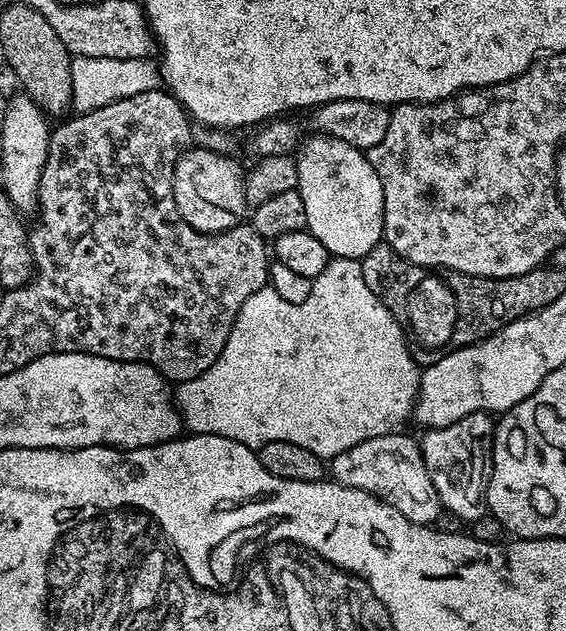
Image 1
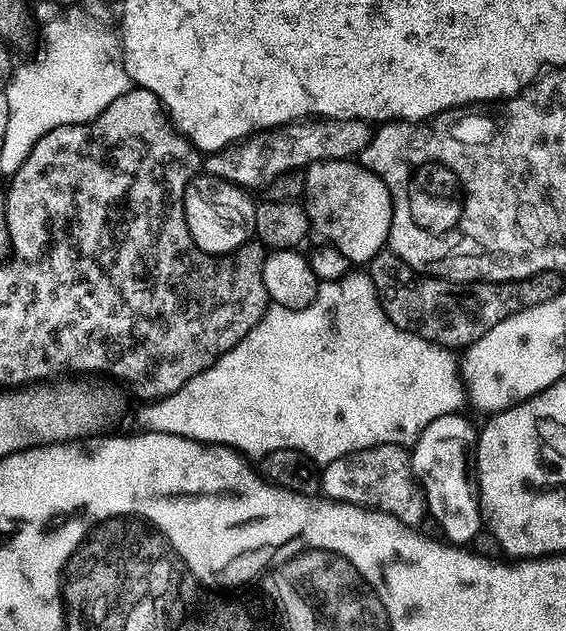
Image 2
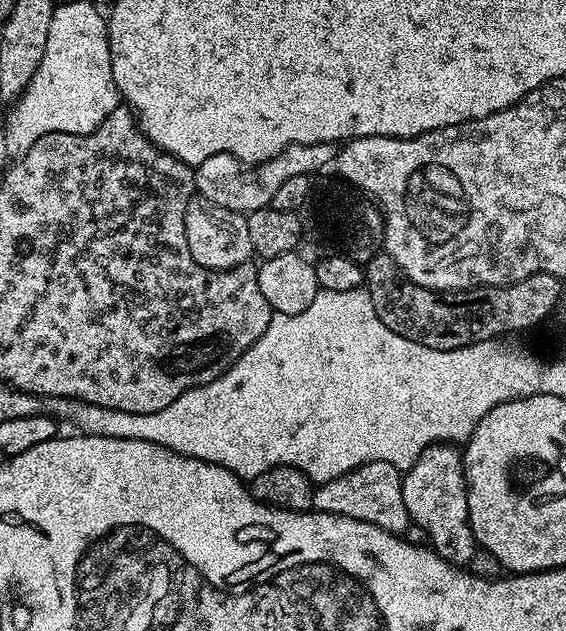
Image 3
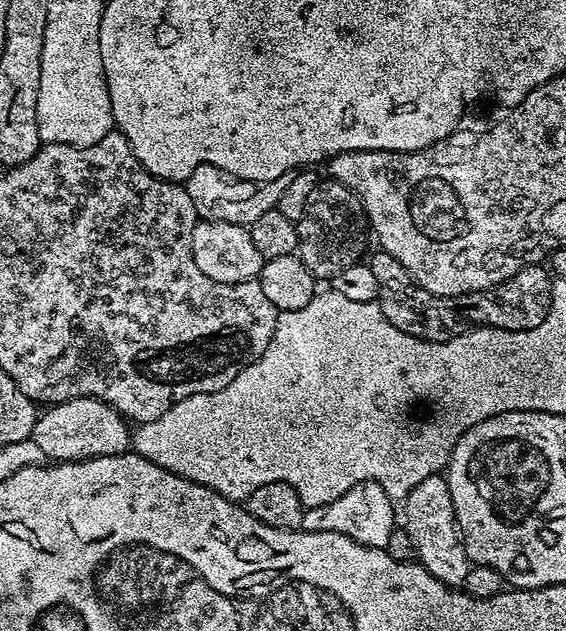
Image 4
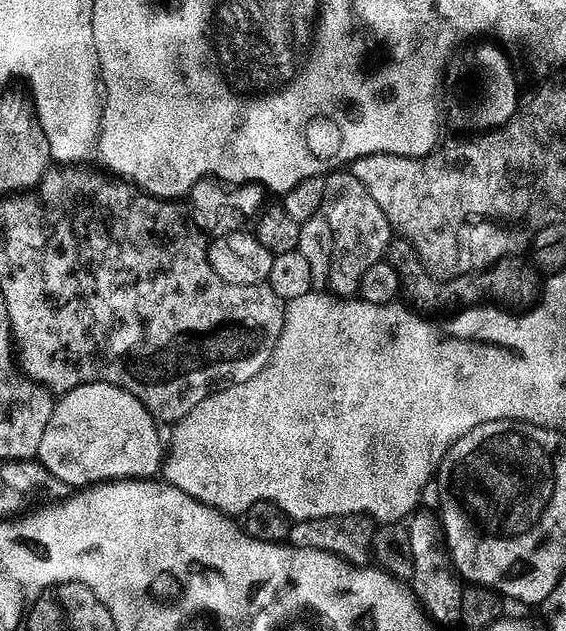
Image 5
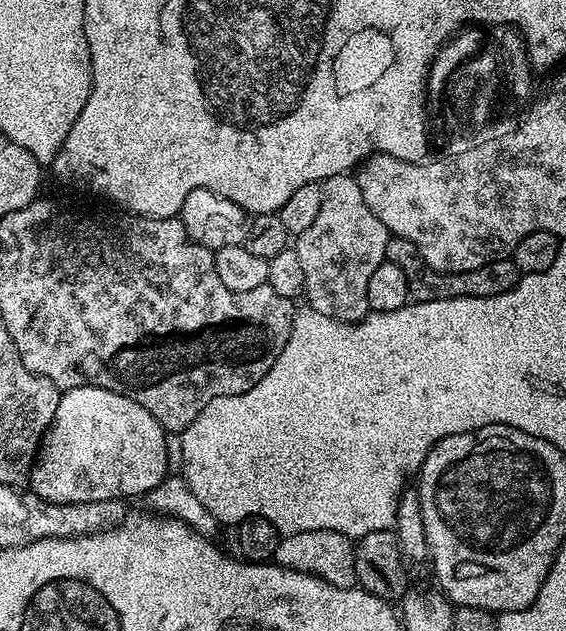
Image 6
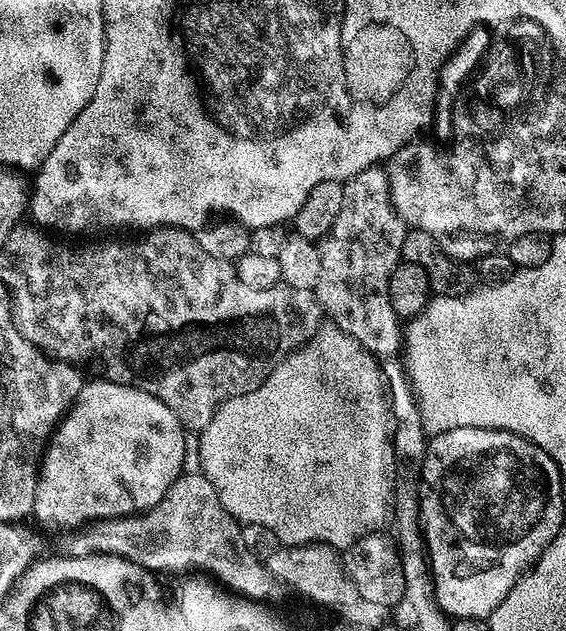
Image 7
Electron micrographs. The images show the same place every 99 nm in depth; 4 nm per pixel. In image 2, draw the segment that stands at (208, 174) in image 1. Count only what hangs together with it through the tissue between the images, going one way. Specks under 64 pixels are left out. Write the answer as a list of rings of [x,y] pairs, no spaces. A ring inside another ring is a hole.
[[[197,174],[184,192],[186,226],[194,242],[211,256],[227,256],[253,239],[256,231],[256,205],[245,189],[217,176]]]

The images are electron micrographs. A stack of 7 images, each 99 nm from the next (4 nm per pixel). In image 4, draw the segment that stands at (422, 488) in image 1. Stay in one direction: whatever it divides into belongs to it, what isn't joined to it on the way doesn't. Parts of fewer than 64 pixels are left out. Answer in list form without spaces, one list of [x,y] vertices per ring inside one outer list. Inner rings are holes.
[[[373,480],[358,482],[346,494],[334,498],[326,506],[314,506],[304,509],[302,529],[306,532],[337,532],[354,538],[354,542],[371,548],[387,549],[390,534],[398,527],[398,508],[393,500]]]

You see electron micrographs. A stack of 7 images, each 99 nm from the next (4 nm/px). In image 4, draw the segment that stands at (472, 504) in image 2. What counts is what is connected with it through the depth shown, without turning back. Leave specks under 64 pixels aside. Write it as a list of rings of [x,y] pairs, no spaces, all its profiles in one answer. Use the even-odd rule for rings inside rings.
[[[437,474],[418,482],[418,486],[414,486],[414,490],[410,490],[410,494],[404,497],[402,527],[414,542],[415,559],[429,574],[449,588],[459,589],[463,586],[470,561],[464,549],[464,541],[460,538],[460,528],[456,524],[454,498],[450,498],[450,486],[443,475]]]

